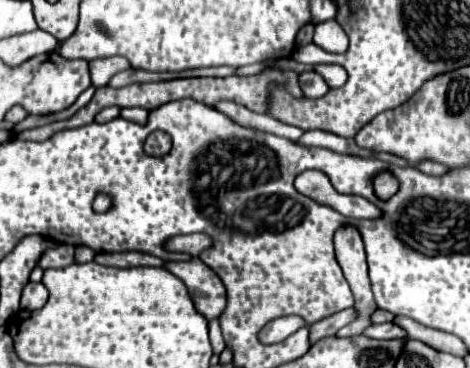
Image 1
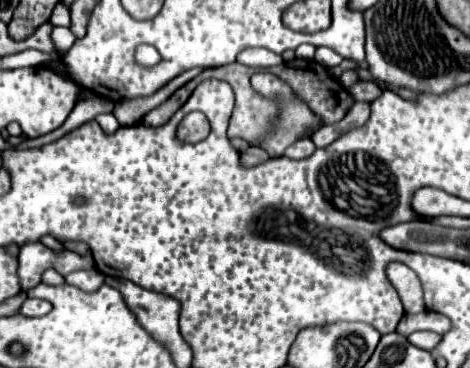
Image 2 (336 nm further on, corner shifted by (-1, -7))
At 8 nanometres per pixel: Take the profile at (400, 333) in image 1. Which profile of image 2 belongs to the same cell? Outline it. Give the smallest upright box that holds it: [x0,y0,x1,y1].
[409,332,441,352]

